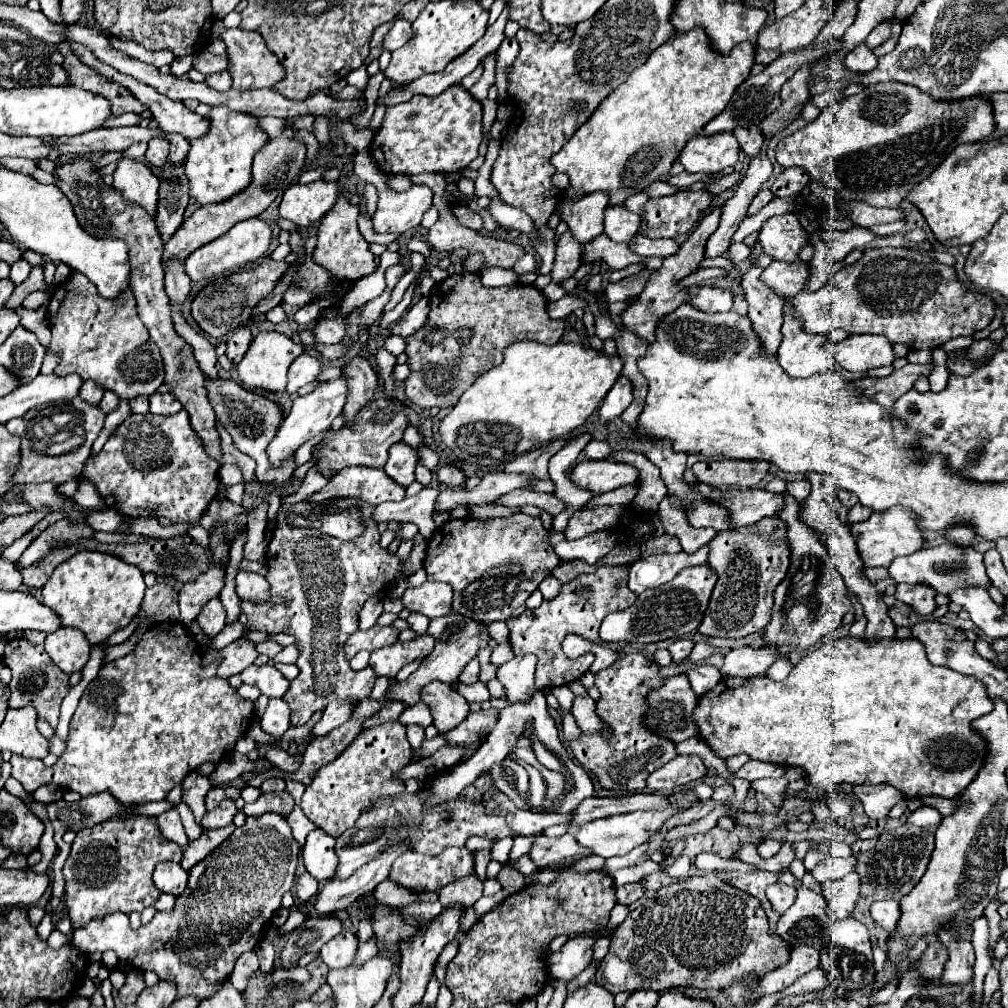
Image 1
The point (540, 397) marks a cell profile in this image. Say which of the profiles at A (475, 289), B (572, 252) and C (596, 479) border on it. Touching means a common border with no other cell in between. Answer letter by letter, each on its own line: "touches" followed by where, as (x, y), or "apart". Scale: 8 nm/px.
A: touches (502, 361)
B: apart
C: apart

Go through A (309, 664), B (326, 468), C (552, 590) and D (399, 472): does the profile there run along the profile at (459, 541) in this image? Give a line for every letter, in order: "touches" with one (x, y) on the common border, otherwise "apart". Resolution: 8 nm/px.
A: touches (424, 554)
B: apart
C: touches (542, 580)
D: apart

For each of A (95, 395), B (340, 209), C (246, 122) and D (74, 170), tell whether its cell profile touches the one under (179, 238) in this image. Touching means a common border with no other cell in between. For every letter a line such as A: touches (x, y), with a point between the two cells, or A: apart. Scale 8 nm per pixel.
A: apart
B: apart
C: touches (246, 188)
D: touches (162, 253)

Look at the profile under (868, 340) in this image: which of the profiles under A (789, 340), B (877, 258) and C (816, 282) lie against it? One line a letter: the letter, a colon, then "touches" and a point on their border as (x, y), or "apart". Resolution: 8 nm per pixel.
A: touches (832, 355)
B: touches (874, 333)
C: apart

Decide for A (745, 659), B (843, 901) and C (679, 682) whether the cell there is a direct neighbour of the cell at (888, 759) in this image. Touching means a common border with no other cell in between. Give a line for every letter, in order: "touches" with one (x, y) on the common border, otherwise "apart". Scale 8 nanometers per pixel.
A: touches (743, 677)
B: apart
C: touches (693, 717)

